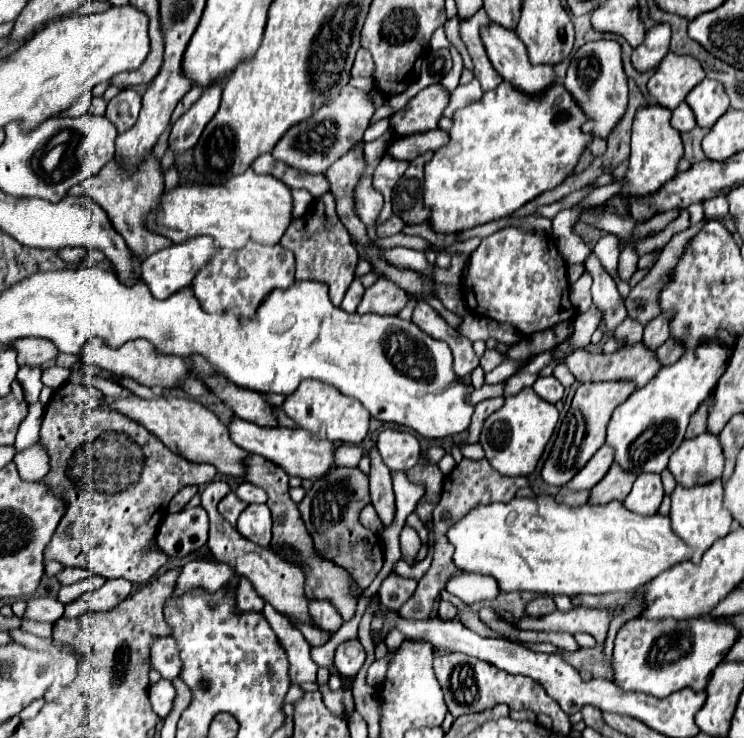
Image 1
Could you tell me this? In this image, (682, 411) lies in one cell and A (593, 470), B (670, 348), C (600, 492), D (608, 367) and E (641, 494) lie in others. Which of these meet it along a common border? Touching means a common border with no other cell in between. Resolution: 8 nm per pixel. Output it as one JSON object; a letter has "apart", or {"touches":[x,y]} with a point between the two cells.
{"A":{"touches":[612,450]},"B":{"touches":[676,361]},"C":{"touches":[624,469]},"D":{"touches":[651,379]},"E":{"touches":[649,471]}}

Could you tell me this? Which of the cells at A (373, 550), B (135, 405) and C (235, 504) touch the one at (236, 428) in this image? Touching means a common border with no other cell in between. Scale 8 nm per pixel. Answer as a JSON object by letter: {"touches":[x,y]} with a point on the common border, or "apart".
{"A":{"touches":[326,473]},"B":{"touches":[235,443]},"C":"apart"}

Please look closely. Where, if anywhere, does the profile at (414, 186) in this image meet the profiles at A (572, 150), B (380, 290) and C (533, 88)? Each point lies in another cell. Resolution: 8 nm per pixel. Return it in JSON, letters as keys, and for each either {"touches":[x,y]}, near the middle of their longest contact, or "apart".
{"A":{"touches":[422,187]},"B":"apart","C":"apart"}

